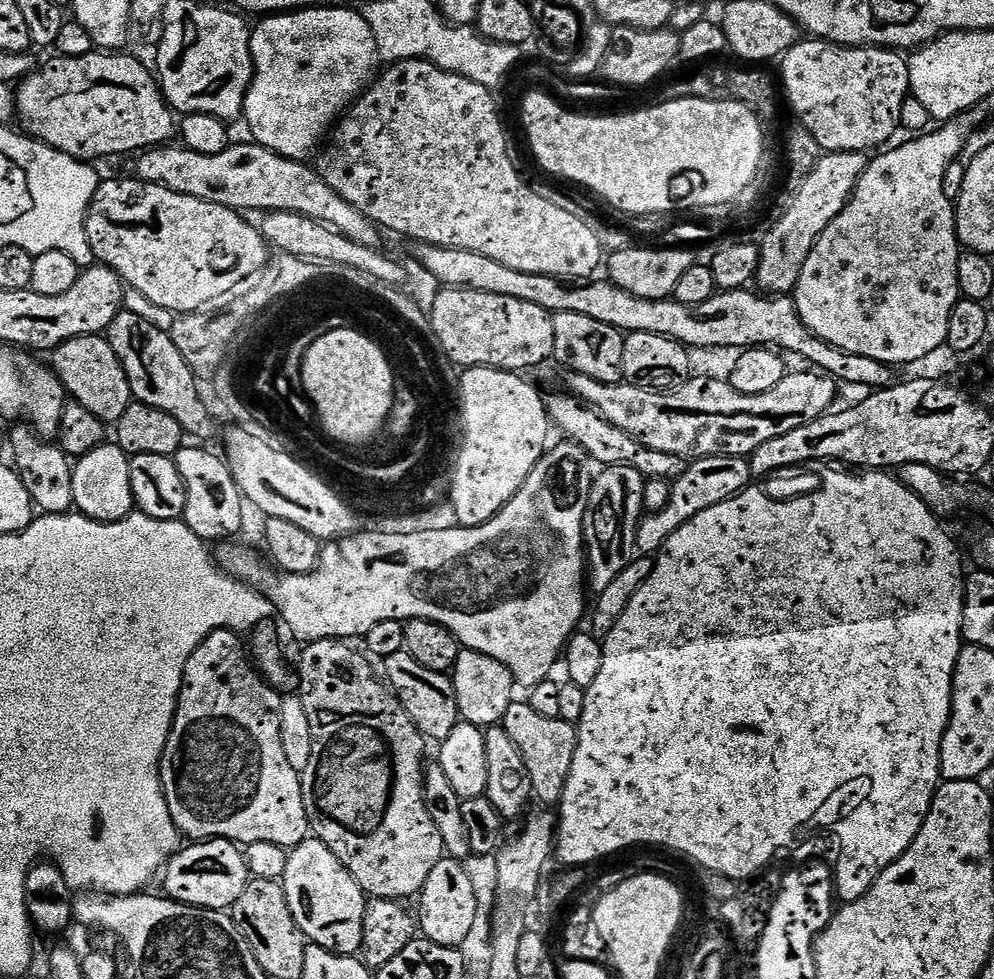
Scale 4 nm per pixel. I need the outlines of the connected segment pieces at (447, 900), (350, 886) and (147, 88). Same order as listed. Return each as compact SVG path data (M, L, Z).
M445 858L430 870L430 876L418 894L420 900L420 916L418 912L418 928L423 939L434 942L438 946L460 948L465 943L474 918L478 911L476 904L476 884L472 876L463 868L456 858Z
M315 838L297 844L288 852L282 883L290 914L294 914L294 922L304 931L305 941L339 956L359 953L366 893L354 882L350 870L342 866L330 846Z
M93 50L81 56L57 55L56 60L29 72L14 92L19 131L85 162L167 145L178 132L173 109L158 90L157 77L144 69L142 61L124 54L120 50Z

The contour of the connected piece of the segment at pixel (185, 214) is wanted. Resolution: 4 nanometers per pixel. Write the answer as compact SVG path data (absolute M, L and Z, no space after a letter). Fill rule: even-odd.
M129 178L129 180L105 179L96 187L92 201L89 202L88 212L84 215L84 238L88 241L93 257L103 267L111 268L127 287L138 290L138 294L150 298L150 302L154 302L154 306L162 306L173 314L199 313L201 310L207 309L211 300L217 298L218 294L225 294L226 290L229 290L230 286L234 286L240 279L259 272L270 259L270 249L262 238L262 234L258 234L237 209L218 206L214 202L206 202L202 198L178 194L160 184L148 184L145 180L135 178Z

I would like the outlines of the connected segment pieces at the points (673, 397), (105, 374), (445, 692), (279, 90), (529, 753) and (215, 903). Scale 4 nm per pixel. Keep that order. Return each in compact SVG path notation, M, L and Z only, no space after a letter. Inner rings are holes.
M567 370L561 371L560 380L565 384L564 388L577 400L592 408L606 422L612 423L644 446L648 446L650 450L662 451L665 454L674 454L683 458L702 456L743 456L746 458L762 442L776 438L778 434L786 434L806 422L814 422L814 418L825 415L835 405L832 403L836 400L837 381L819 370L807 371L789 371L772 390L766 390L760 394L742 394L731 388L727 379L715 380L712 377L715 375L712 374L693 375L675 385L674 390L641 388L639 384L627 382L618 384L594 382L594 378L586 378L586 374Z
M103 335L70 338L51 349L50 356L50 367L64 385L65 393L86 406L86 410L90 410L90 414L94 414L99 420L115 422L128 409L129 404L133 403L134 397L126 378L126 370L122 370L118 354L114 354L110 342Z
M408 651L383 657L382 664L385 676L383 679L387 687L404 707L417 730L424 735L425 741L444 740L446 734L450 734L450 730L454 730L454 726L460 720L451 675L448 672L430 670L429 667L422 666Z
M301 8L268 14L261 20L264 21L257 28L255 25L251 29L252 79L244 93L242 116L245 121L248 119L251 139L255 143L277 152L287 160L303 161L304 155L325 139L337 117L359 97L369 83L373 75L372 67L378 64L374 34L364 15L352 8Z
M514 702L506 710L502 726L510 736L510 742L518 746L522 762L526 762L533 797L537 801L540 799L544 803L541 805L544 806L559 805L576 749L576 724L568 724L558 716L546 718L543 714L538 714L538 710L534 710L527 702Z
M201 840L189 845L189 848L184 846L173 852L168 863L164 865L163 895L169 900L177 900L195 908L215 912L231 909L250 879L241 845L231 840Z

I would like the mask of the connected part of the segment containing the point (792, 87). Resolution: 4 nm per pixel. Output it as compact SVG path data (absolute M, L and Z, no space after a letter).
M804 38L779 61L782 96L788 99L797 121L804 124L824 152L863 152L887 145L900 128L902 102L910 94L907 59L899 51L879 46L831 44L828 40Z

